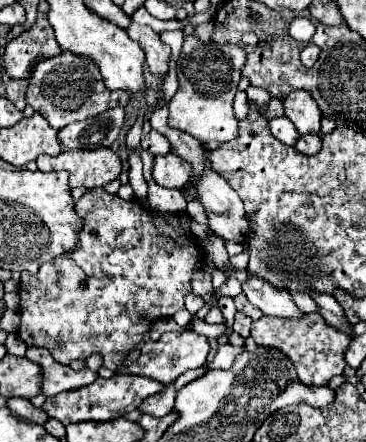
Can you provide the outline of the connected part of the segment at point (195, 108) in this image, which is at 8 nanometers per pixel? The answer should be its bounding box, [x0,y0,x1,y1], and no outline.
[169,35,247,143]

